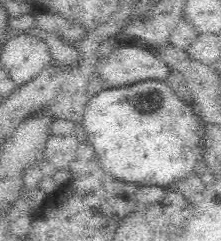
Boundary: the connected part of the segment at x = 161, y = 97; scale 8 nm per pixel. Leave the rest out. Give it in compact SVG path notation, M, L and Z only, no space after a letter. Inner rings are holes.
M157 79L143 80L133 83L128 86L119 86L114 88L103 88L99 93L94 94L89 98L87 105L84 109L84 114L82 117L83 127L87 131L87 141L93 145L95 153L97 153L97 159L99 163L99 168L103 168L112 178L115 180L122 180L123 182L133 183L138 186L150 185L159 187L169 187L169 183L175 183L179 181L181 177L187 177L194 173L194 167L197 162L200 161L202 157L202 136L203 136L203 126L196 111L192 108L189 103L183 100L183 94L178 94L171 87L165 84L164 81L159 81Z

